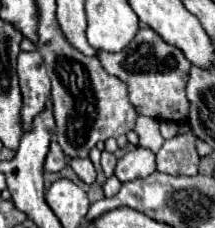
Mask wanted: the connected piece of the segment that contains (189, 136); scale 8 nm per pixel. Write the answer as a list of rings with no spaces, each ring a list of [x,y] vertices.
[[[179,133],[163,143],[157,153],[157,171],[169,175],[197,175],[199,155],[195,149],[195,133]]]

